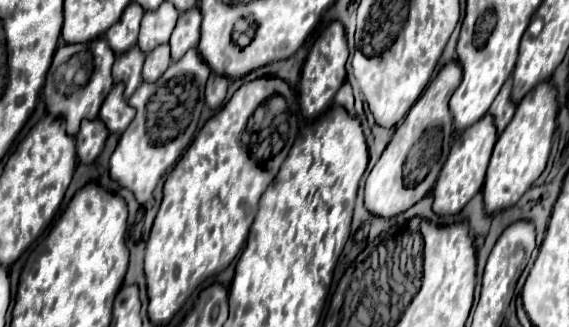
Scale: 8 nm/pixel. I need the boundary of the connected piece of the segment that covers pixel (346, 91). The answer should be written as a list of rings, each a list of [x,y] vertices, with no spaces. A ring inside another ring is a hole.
[[[344,82],[342,88],[336,92],[334,102],[340,104],[340,106],[344,106],[350,114],[354,114],[354,96],[352,96],[352,86],[348,82]]]

